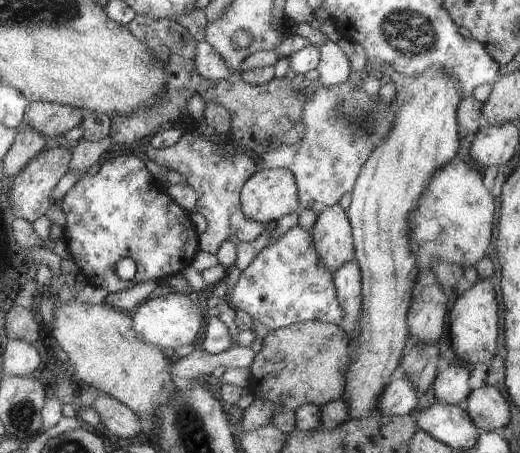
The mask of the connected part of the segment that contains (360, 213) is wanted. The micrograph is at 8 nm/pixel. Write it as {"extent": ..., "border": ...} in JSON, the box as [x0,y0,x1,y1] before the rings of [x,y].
{"extent":[344,64,464,418],"border":[[[381,64],[380,76],[389,79],[396,90],[396,99],[391,102],[394,118],[394,128],[371,153],[366,165],[356,182],[351,194],[351,204],[347,216],[352,224],[356,260],[362,270],[363,314],[361,332],[351,341],[358,347],[351,357],[348,372],[346,373],[346,390],[344,398],[350,404],[351,418],[356,418],[358,412],[378,410],[378,402],[385,393],[386,386],[393,379],[393,372],[401,366],[405,342],[410,336],[409,312],[410,306],[418,291],[417,276],[418,258],[412,246],[412,231],[410,218],[422,200],[423,193],[430,185],[431,179],[439,169],[455,158],[460,157],[462,138],[459,138],[459,105],[464,99],[460,82],[449,73],[441,69],[429,69],[419,77],[408,77],[392,69],[389,64]]]}

